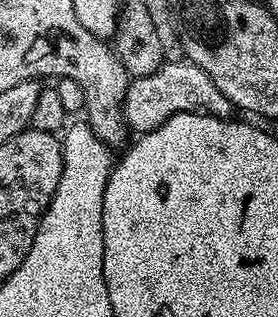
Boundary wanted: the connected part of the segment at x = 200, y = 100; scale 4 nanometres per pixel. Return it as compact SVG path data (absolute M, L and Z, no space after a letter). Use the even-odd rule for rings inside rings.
M188 61L164 62L157 71L134 78L128 84L123 100L124 122L139 135L156 130L174 114L205 112L213 117L230 118L234 109L209 75Z

